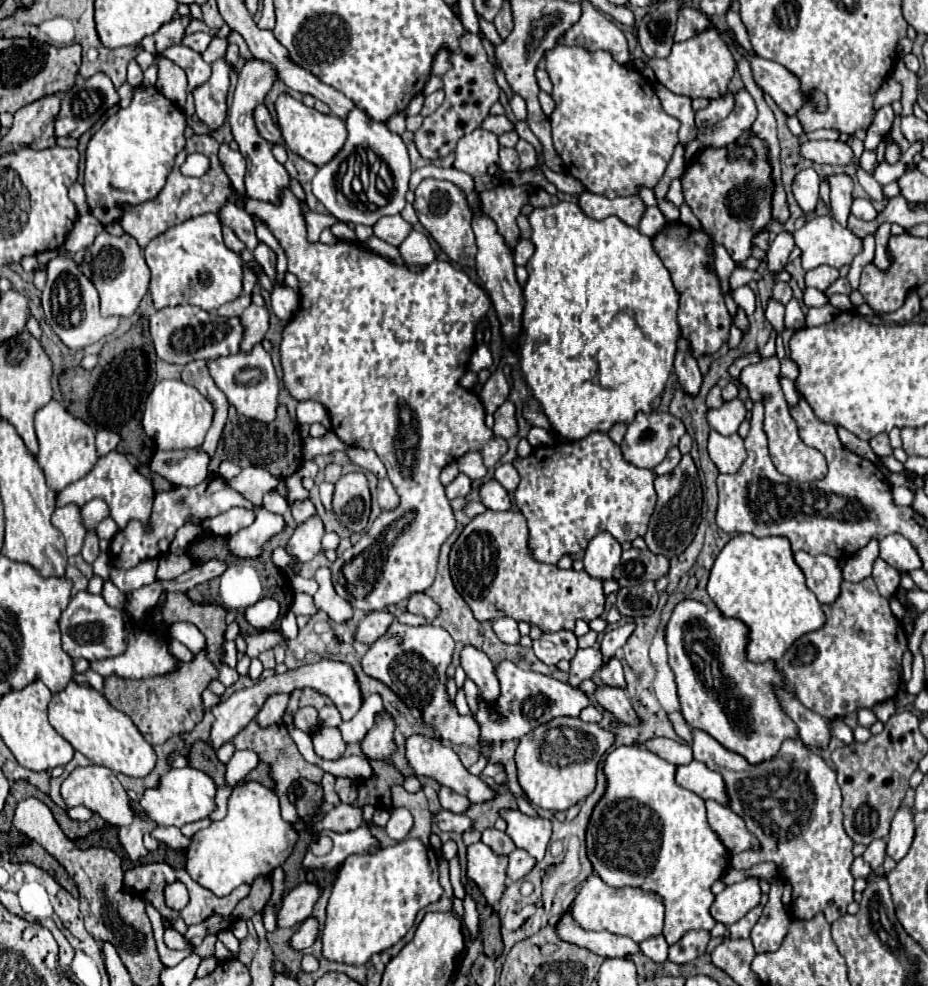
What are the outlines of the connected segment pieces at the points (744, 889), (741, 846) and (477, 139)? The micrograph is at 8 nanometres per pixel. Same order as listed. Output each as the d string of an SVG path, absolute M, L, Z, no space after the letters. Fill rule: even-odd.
M747 878L739 884L727 886L721 894L717 894L711 906L711 914L717 922L731 926L739 918L743 918L751 908L755 908L759 904L759 898L761 898L759 878Z
M707 800L707 818L711 828L717 832L721 842L727 846L731 854L739 854L743 850L759 850L757 838L747 830L741 816L737 816L731 808L717 806L717 802Z
M477 128L457 142L453 166L471 174L475 178L477 190L487 190L489 186L493 186L493 178L487 174L487 168L499 160L497 152L497 136L489 130Z

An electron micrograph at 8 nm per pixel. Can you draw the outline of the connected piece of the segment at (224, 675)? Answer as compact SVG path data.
M221 664L221 666L219 666L219 676L217 676L217 680L223 682L225 686L231 686L231 684L235 684L235 682L239 680L239 674L237 674L233 668Z

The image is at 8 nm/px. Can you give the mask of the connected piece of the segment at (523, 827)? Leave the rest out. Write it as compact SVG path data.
M505 810L501 818L507 820L507 834L517 848L527 850L535 860L543 860L549 838L551 838L551 820L547 818L529 818L519 810Z

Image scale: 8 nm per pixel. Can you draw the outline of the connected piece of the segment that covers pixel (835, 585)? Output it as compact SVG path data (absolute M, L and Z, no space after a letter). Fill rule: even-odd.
M795 552L795 562L807 578L809 590L817 596L821 604L833 604L841 594L841 568L839 562L827 554L811 556L807 552Z

